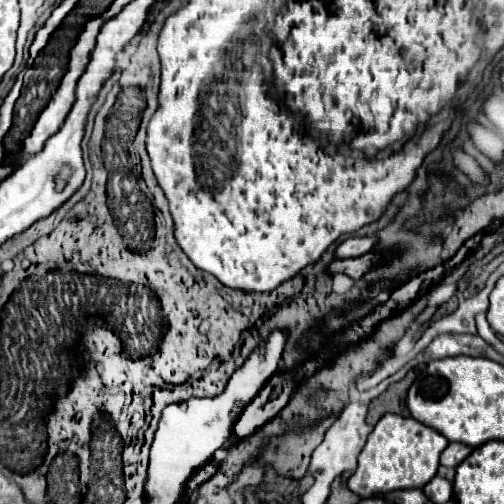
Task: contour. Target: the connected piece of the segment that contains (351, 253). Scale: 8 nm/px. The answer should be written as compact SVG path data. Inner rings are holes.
M351 237L351 239L343 241L343 243L337 247L335 255L337 255L339 259L361 257L361 255L365 255L365 253L373 251L377 243L379 243L379 239L377 239L377 237Z

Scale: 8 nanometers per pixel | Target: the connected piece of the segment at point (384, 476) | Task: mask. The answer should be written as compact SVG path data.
M383 415L375 429L371 431L367 445L359 455L359 465L349 477L349 489L361 499L381 497L399 489L421 489L429 483L439 469L439 455L449 445L449 441L435 429L415 421L413 417Z

